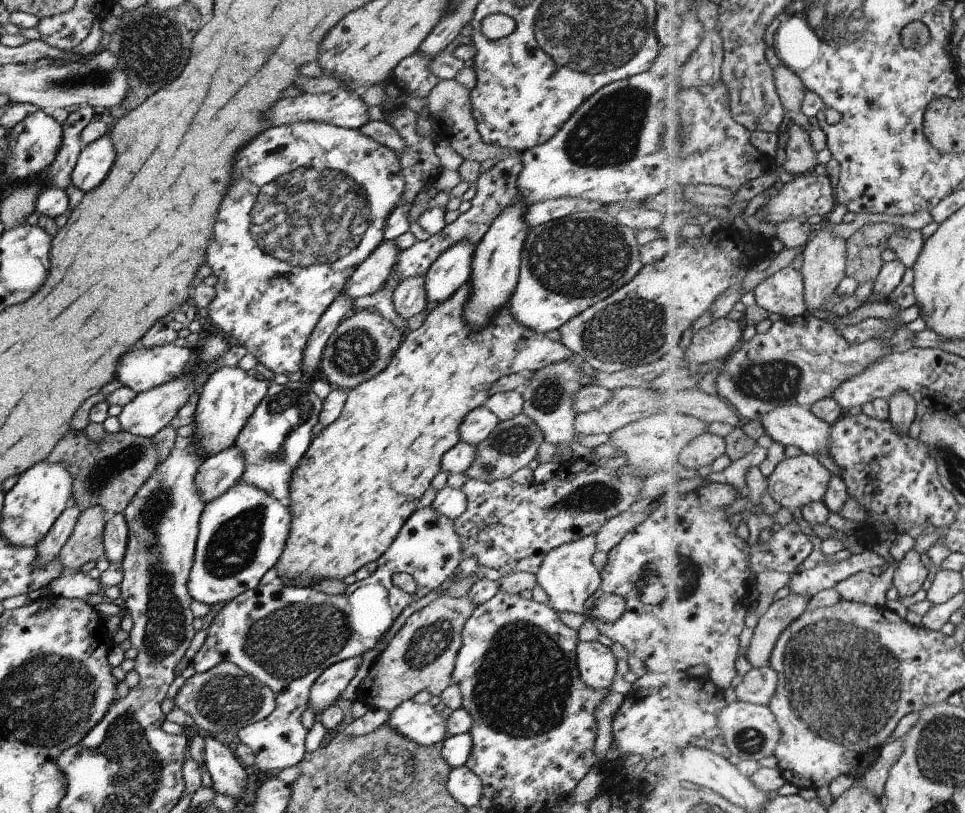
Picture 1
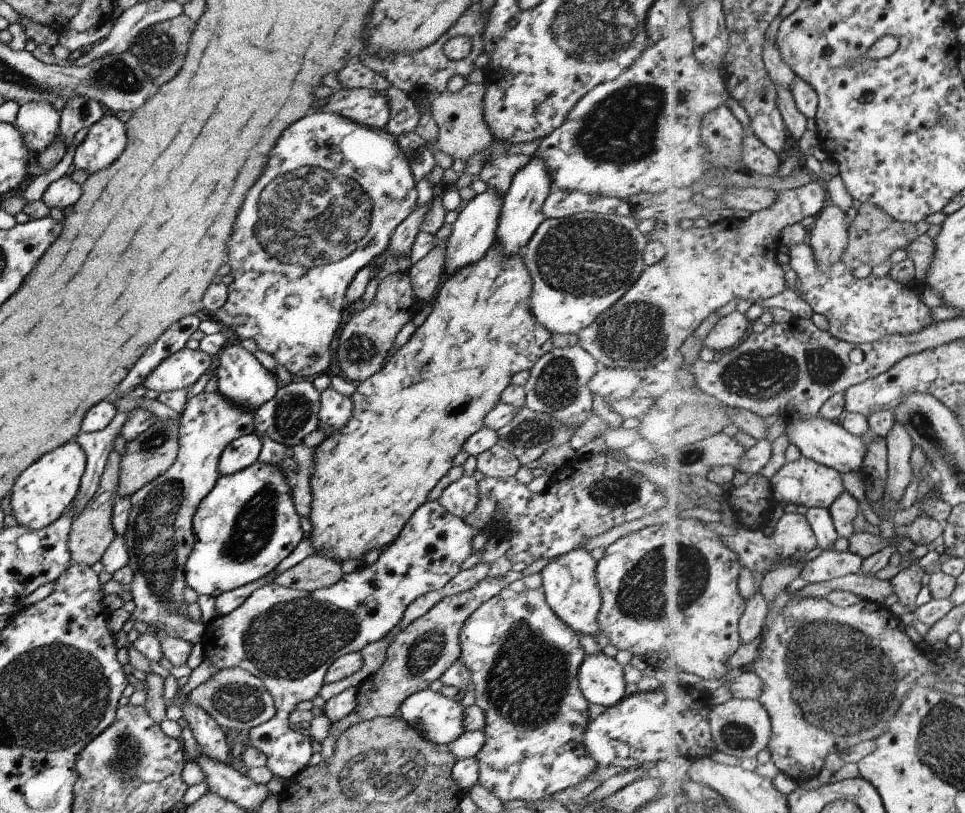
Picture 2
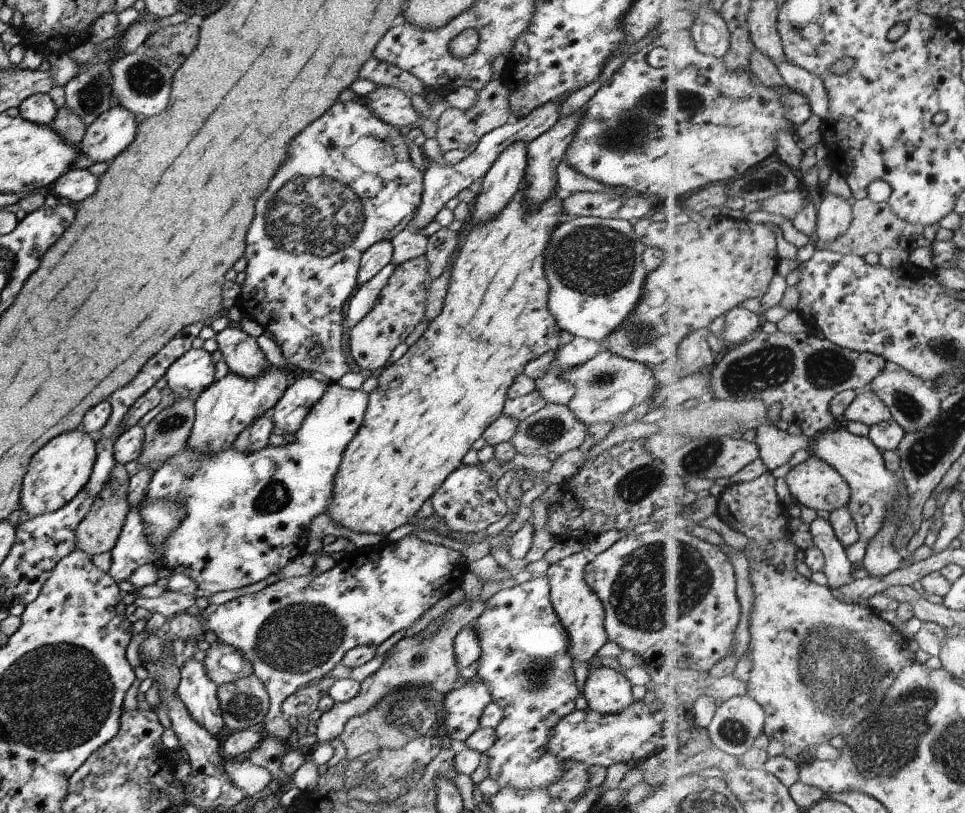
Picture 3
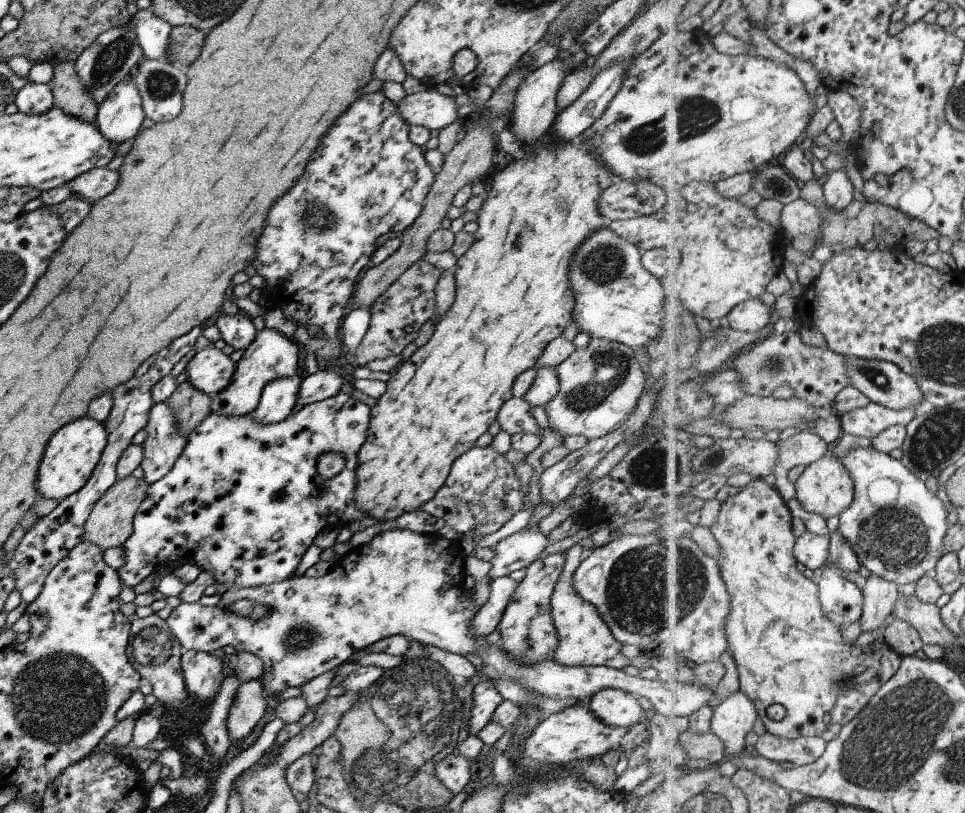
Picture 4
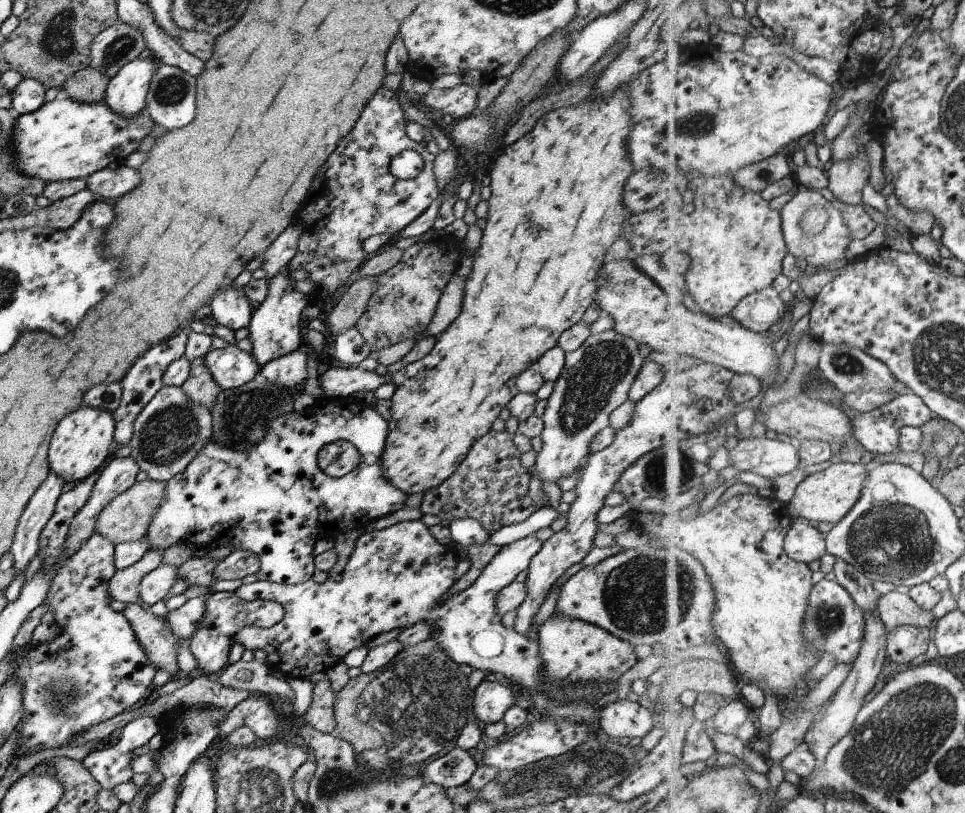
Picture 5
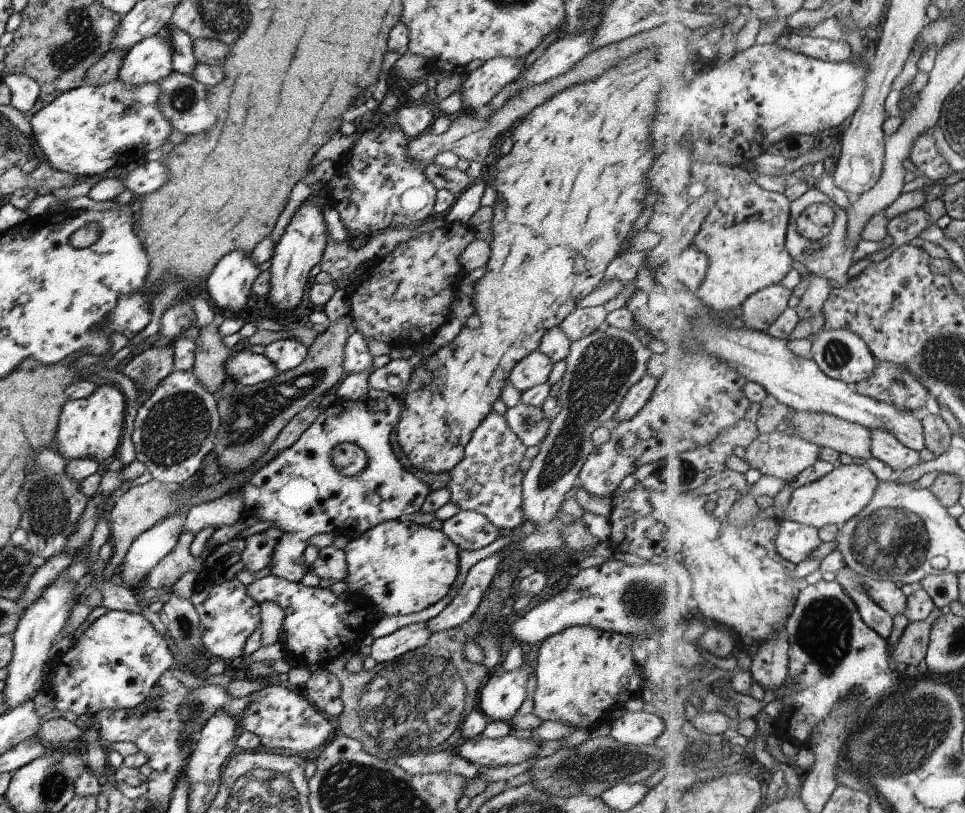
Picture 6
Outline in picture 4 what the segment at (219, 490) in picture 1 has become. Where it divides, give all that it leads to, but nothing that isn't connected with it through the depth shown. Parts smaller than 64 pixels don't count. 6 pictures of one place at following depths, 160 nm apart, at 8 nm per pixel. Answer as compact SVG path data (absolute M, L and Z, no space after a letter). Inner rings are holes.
M301 376L283 377L268 382L261 390L252 419L262 425L272 425L287 418L298 393Z

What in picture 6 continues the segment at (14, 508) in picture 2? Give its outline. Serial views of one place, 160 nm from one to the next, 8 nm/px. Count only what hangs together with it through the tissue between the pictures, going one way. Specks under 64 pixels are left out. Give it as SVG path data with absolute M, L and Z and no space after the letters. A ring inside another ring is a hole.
M99 385L86 399L70 399L60 410L54 444L65 462L73 459L95 459L104 465L117 455L124 428L127 400L117 386Z

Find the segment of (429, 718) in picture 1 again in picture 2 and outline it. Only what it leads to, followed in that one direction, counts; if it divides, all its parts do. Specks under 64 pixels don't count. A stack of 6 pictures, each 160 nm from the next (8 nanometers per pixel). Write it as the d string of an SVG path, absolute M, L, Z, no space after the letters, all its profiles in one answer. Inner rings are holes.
M421 689L410 694L400 705L396 715L405 720L422 739L436 745L448 745L454 741L464 730L462 725L463 707L458 704L459 697L443 697L437 691Z

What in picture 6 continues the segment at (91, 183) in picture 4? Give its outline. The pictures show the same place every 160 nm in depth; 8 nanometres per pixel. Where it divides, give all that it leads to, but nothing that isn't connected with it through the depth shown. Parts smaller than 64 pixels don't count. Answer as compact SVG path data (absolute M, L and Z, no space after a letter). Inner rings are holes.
M147 161L119 178L129 192L141 196L157 190L167 180L167 170L159 162Z

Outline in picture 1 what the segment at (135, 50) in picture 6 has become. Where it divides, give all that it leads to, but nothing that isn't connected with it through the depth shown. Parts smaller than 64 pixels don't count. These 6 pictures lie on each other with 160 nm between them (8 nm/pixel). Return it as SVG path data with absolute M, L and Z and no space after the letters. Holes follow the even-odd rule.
M108 134L88 143L78 154L70 174L71 184L81 192L91 192L105 178L113 158L114 148Z

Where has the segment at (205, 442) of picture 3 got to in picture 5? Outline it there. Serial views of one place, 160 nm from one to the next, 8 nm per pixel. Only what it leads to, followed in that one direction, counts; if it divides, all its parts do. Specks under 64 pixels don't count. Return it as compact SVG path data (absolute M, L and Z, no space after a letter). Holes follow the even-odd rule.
M283 266L270 280L271 283L267 285L267 296L258 305L254 306L247 326L247 338L251 342L249 354L260 367L273 359L285 356L303 347L303 327L299 314L306 305L306 300L303 294L292 290L295 282L286 278L290 272L290 269Z

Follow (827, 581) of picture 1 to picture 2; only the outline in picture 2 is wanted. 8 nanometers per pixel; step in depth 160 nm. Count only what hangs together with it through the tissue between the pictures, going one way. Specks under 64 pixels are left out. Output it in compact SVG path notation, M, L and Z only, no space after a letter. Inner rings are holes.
M823 550L800 572L807 584L827 582L862 570L864 558L849 551Z

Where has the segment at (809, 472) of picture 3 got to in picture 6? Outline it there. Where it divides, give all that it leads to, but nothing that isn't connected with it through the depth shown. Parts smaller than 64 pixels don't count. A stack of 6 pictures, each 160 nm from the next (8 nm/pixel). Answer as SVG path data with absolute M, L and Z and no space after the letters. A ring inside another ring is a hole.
M841 465L821 480L797 488L787 508L787 519L821 529L827 524L843 527L851 518L861 514L873 502L882 482L869 470L867 465Z

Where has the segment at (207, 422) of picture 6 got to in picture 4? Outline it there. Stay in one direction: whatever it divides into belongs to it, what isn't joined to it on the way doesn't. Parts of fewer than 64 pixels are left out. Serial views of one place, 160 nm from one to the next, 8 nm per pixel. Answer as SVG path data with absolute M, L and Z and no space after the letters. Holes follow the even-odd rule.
M164 402L154 404L149 409L143 429L147 436L140 444L142 459L139 468L142 480L151 484L169 472L182 452L186 436L183 437L176 429L172 414Z

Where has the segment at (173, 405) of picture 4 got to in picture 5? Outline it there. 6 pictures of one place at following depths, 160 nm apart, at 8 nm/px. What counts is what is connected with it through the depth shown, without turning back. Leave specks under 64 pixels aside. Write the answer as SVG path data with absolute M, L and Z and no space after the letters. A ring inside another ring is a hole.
M204 356L190 362L187 378L181 388L183 394L186 394L186 397L191 399L191 402L200 404L210 412L220 388L211 378L203 359Z

